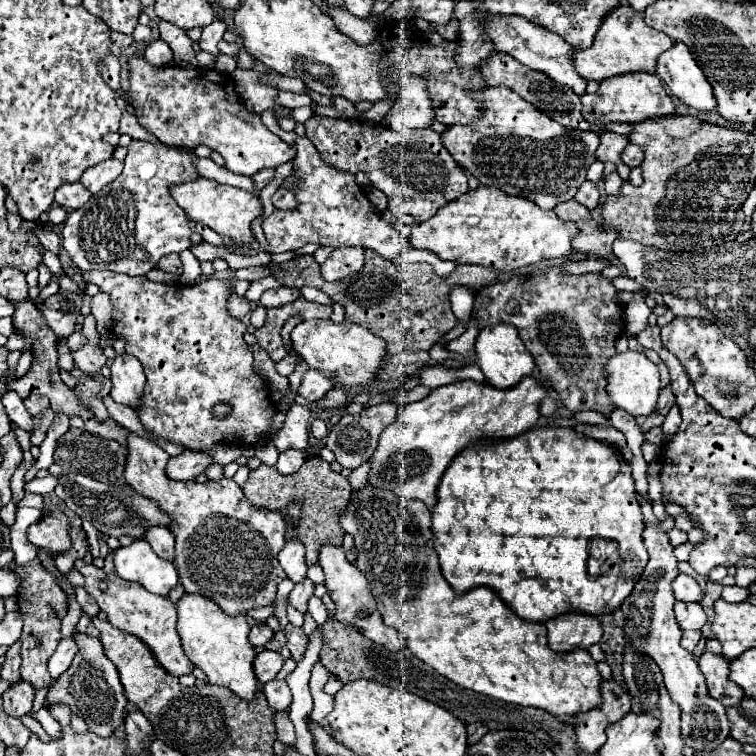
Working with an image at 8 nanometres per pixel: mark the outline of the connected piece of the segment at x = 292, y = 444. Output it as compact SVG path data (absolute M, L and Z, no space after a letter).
M293 405L287 411L285 425L273 437L279 451L287 449L307 449L309 447L309 419L311 411L301 405Z

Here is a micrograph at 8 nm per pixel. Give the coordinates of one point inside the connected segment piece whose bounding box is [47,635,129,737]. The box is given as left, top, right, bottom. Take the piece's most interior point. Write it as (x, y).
(91, 687)

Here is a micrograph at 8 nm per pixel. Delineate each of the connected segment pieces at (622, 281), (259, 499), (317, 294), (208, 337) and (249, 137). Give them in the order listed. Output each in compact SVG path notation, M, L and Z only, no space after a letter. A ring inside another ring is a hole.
M619 276L615 279L612 279L611 283L613 283L613 285L615 285L615 287L618 290L623 290L623 291L632 292L632 293L639 290L643 290L648 293L648 290L643 285L628 278L627 276Z
M319 455L307 457L303 467L295 475L285 475L285 477L279 475L275 471L275 467L269 467L269 465L261 463L257 469L253 469L249 473L249 477L241 485L241 489L253 505L267 507L267 509L279 509L281 513L285 513L287 503L291 503L293 499L303 499L301 523L295 529L287 529L287 537L297 535L301 539L301 543L307 549L307 553L305 553L307 565L317 563L319 547L323 543L331 543L331 545L341 545L343 543L345 531L339 525L339 513L343 509L347 509L347 503L351 499L351 485L347 481L347 477L343 477L341 473L331 471L329 463L323 461Z
M303 287L301 289L301 295L303 299L307 301L313 301L313 303L323 303L323 305L331 305L331 301L327 299L327 295L323 295L319 289L311 289L311 287Z
M81 271L81 277L85 283L95 283L101 293L109 295L113 303L111 331L115 337L125 339L127 353L137 357L143 365L147 383L143 407L137 411L137 415L147 431L157 437L187 445L189 449L209 449L221 441L255 445L267 439L277 407L269 397L267 383L253 371L253 351L243 339L247 327L227 311L231 289L223 279L207 277L195 287L185 287L177 283L155 283L143 275L115 275L113 271ZM219 403L231 407L223 419L215 417L213 413L213 407Z
M143 57L129 59L129 103L135 107L135 115L139 123L153 133L165 145L181 145L181 147L197 147L207 145L225 159L225 167L231 173L253 177L261 169L275 169L291 159L295 159L295 149L273 135L263 123L259 115L247 115L243 111L243 103L235 95L235 87L231 77L215 71L215 79L201 69L183 69L183 67L153 67Z

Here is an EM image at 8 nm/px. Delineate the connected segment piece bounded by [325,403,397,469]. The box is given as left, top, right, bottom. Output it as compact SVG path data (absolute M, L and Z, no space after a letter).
M381 403L375 407L363 409L359 415L343 415L341 421L337 425L333 425L331 433L327 435L325 447L329 451L333 451L335 461L339 461L345 469L357 469L361 463L365 463L373 455L381 431L389 423L393 423L395 417L397 417L397 407L393 403Z

